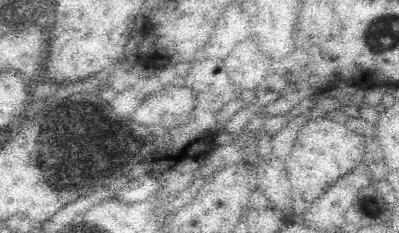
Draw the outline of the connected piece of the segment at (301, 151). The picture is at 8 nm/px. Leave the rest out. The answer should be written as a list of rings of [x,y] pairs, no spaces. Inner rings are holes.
[[[318,117],[310,119],[297,129],[295,144],[291,149],[289,160],[284,162],[287,178],[293,186],[293,214],[301,212],[301,202],[313,202],[325,192],[335,180],[343,178],[355,166],[363,162],[365,145],[361,133],[351,134],[351,130],[329,118]],[[351,140],[355,140],[355,148],[351,148]]]

